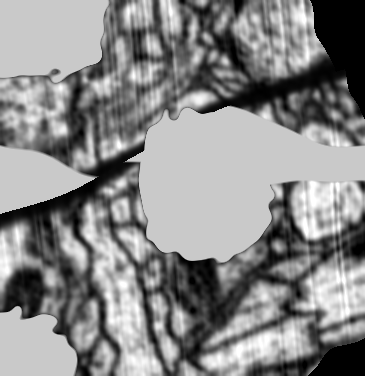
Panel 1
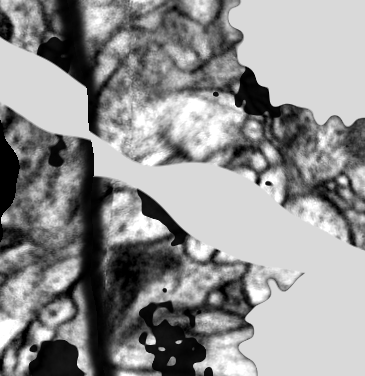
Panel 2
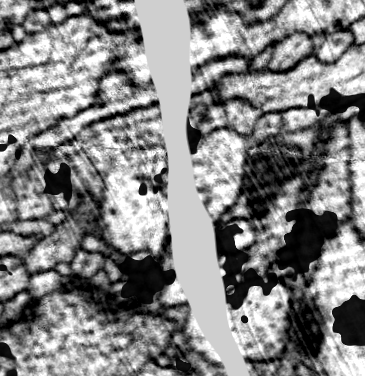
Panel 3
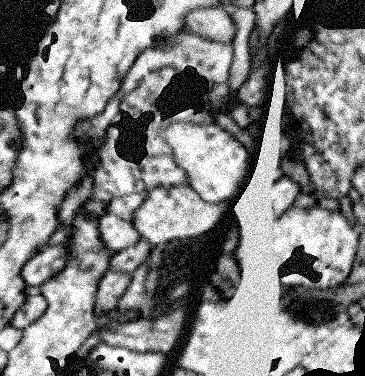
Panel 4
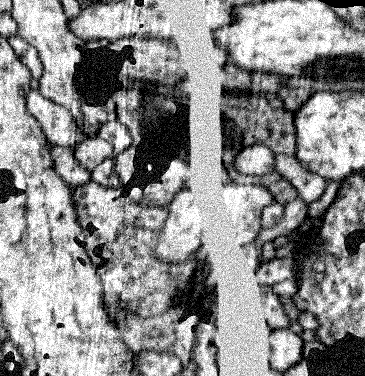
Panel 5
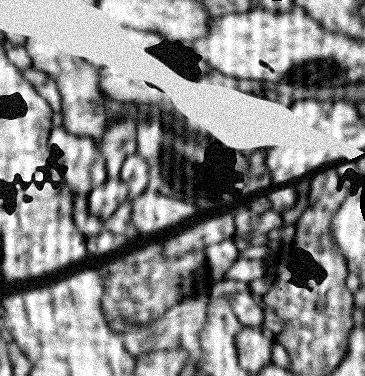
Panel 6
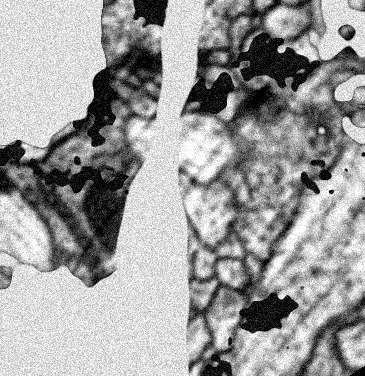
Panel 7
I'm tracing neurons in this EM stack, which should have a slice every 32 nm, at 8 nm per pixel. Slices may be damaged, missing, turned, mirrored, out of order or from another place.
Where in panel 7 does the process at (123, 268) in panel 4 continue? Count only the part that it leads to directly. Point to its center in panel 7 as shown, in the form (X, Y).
(203, 261)

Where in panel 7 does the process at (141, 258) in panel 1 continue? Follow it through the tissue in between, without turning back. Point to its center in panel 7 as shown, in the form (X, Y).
(235, 274)

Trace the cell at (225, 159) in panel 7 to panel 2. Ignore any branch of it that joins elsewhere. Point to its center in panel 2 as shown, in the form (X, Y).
(206, 119)

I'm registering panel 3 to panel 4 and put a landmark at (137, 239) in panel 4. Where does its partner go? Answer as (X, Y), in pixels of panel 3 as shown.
(244, 131)

